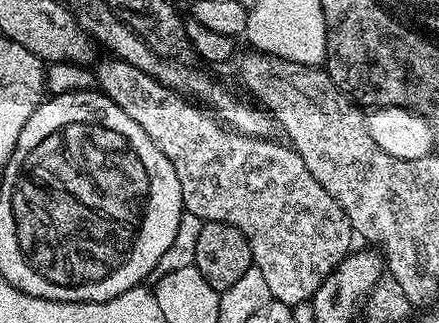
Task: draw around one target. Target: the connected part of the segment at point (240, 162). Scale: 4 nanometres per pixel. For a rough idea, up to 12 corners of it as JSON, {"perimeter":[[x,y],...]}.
{"perimeter":[[116,56],[96,86],[161,147],[184,210],[251,244],[274,300],[352,252],[292,146]]}

